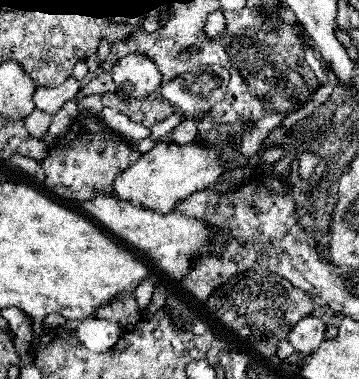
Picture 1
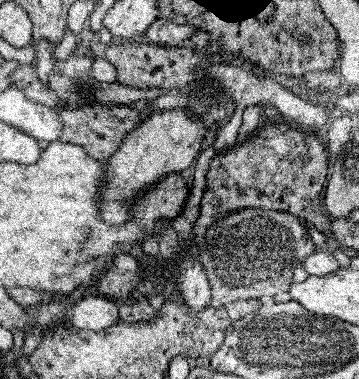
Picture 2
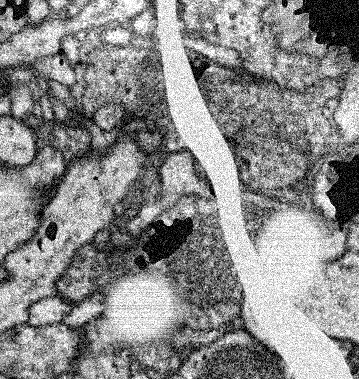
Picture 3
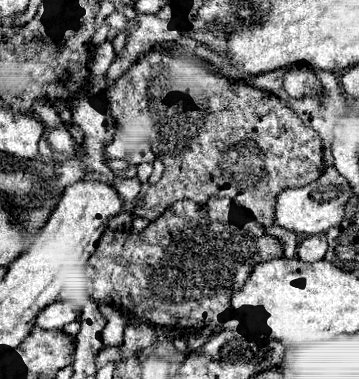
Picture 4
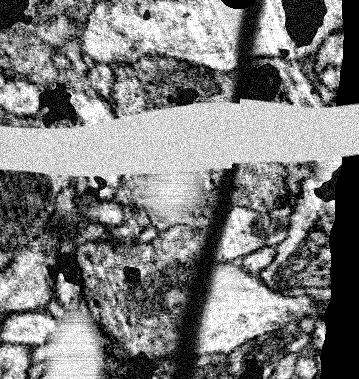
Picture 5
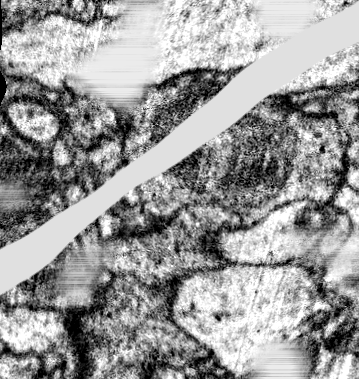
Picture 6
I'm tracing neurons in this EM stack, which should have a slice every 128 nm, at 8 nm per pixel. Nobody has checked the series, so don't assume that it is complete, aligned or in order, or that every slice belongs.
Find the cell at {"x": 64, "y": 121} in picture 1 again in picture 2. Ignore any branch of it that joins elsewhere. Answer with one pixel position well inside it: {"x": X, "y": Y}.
{"x": 65, "y": 50}

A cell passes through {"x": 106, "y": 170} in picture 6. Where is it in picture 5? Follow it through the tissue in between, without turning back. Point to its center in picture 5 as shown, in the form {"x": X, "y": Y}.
{"x": 95, "y": 114}

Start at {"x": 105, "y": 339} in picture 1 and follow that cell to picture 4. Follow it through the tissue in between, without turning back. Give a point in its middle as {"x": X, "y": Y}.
{"x": 56, "y": 316}

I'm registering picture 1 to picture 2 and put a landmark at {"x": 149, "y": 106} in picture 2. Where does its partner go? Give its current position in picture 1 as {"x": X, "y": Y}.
{"x": 143, "y": 148}

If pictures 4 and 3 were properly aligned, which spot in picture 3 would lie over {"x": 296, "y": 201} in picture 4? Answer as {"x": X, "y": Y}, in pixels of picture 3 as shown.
{"x": 306, "y": 188}

